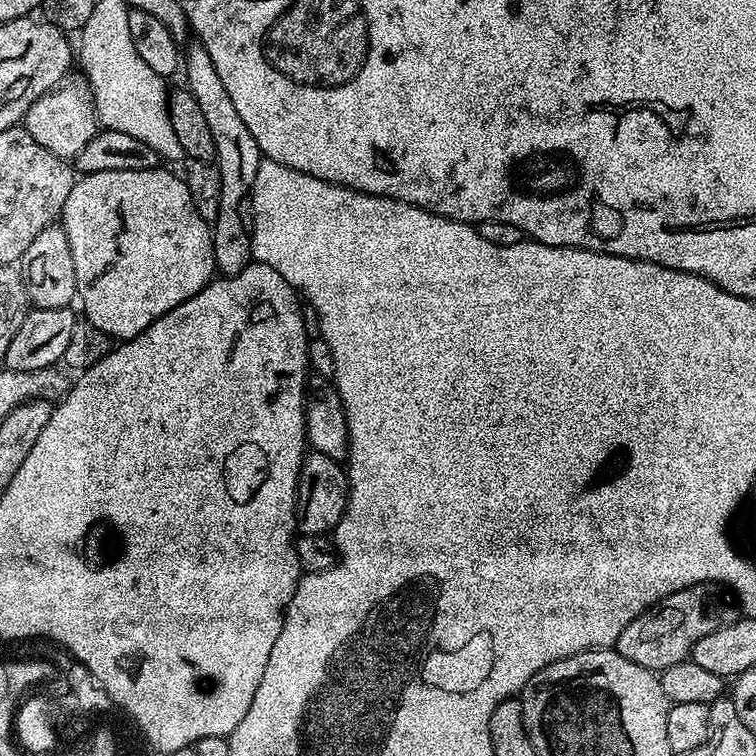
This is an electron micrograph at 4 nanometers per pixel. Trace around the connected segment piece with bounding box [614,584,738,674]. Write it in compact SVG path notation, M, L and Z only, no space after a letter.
M695 584L670 594L628 623L626 630L622 630L616 640L615 651L620 652L622 658L630 658L630 662L638 662L638 666L646 666L657 674L689 659L698 638L714 634L714 630L733 624L738 619L737 605L723 594L725 595L715 584Z

